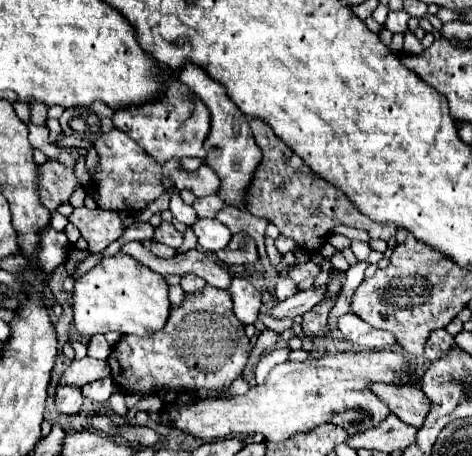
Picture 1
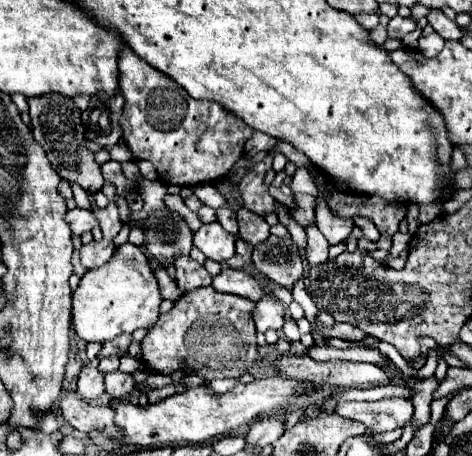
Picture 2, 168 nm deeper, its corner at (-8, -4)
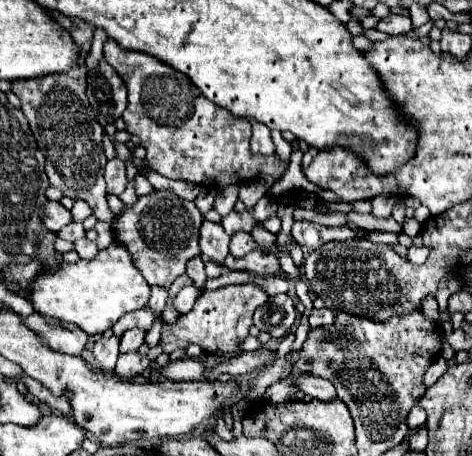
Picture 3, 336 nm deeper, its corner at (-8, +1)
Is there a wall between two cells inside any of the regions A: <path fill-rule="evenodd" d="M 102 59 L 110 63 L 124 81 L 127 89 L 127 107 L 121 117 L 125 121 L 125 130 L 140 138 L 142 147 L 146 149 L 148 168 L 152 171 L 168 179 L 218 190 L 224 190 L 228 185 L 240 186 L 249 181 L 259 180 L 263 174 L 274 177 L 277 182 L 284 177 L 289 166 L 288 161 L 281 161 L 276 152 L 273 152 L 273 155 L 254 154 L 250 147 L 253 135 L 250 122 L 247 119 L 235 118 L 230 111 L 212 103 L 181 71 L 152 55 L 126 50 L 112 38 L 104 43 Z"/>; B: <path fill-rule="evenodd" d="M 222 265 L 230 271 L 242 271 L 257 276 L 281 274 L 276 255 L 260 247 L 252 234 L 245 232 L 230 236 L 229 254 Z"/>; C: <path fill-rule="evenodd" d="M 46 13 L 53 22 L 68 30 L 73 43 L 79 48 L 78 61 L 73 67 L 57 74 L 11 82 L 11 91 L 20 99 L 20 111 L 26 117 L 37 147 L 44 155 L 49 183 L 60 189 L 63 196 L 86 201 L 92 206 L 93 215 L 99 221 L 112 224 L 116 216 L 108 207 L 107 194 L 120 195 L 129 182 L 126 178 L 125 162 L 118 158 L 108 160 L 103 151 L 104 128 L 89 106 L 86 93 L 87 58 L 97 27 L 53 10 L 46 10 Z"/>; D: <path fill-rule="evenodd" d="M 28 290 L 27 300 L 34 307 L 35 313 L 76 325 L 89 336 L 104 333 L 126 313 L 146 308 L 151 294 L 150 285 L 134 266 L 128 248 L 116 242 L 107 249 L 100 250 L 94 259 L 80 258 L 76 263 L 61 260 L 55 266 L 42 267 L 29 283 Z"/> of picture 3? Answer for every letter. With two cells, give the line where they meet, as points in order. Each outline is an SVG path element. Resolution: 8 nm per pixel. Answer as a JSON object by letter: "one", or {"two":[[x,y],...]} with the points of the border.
{"A":"one","B":{"two":[[259,246],[239,257],[231,253],[229,254]]},"C":{"two":[[108,160],[102,174],[107,193]]},"D":"one"}

